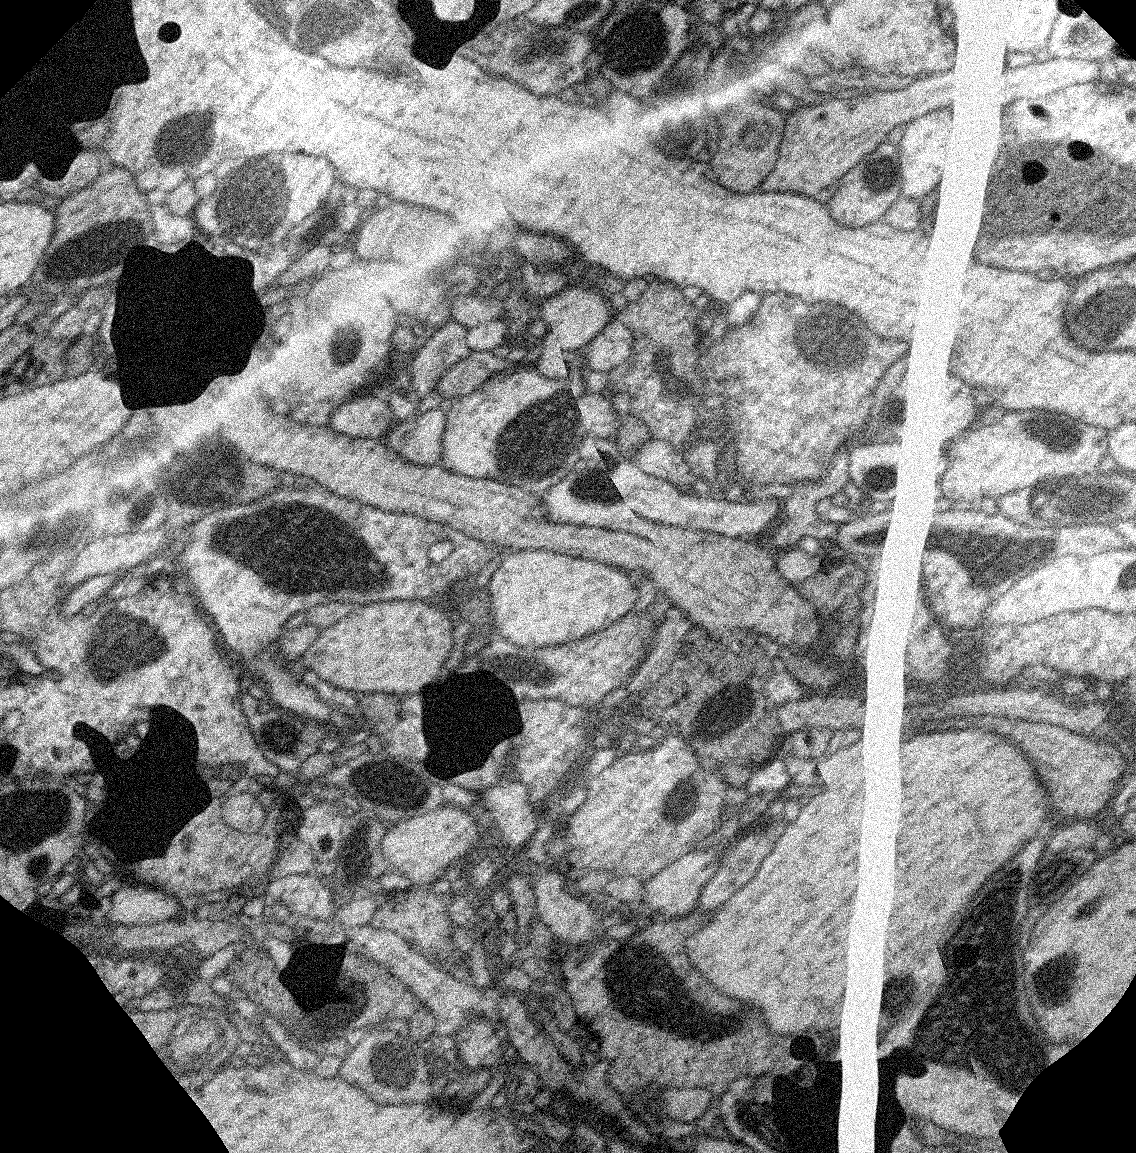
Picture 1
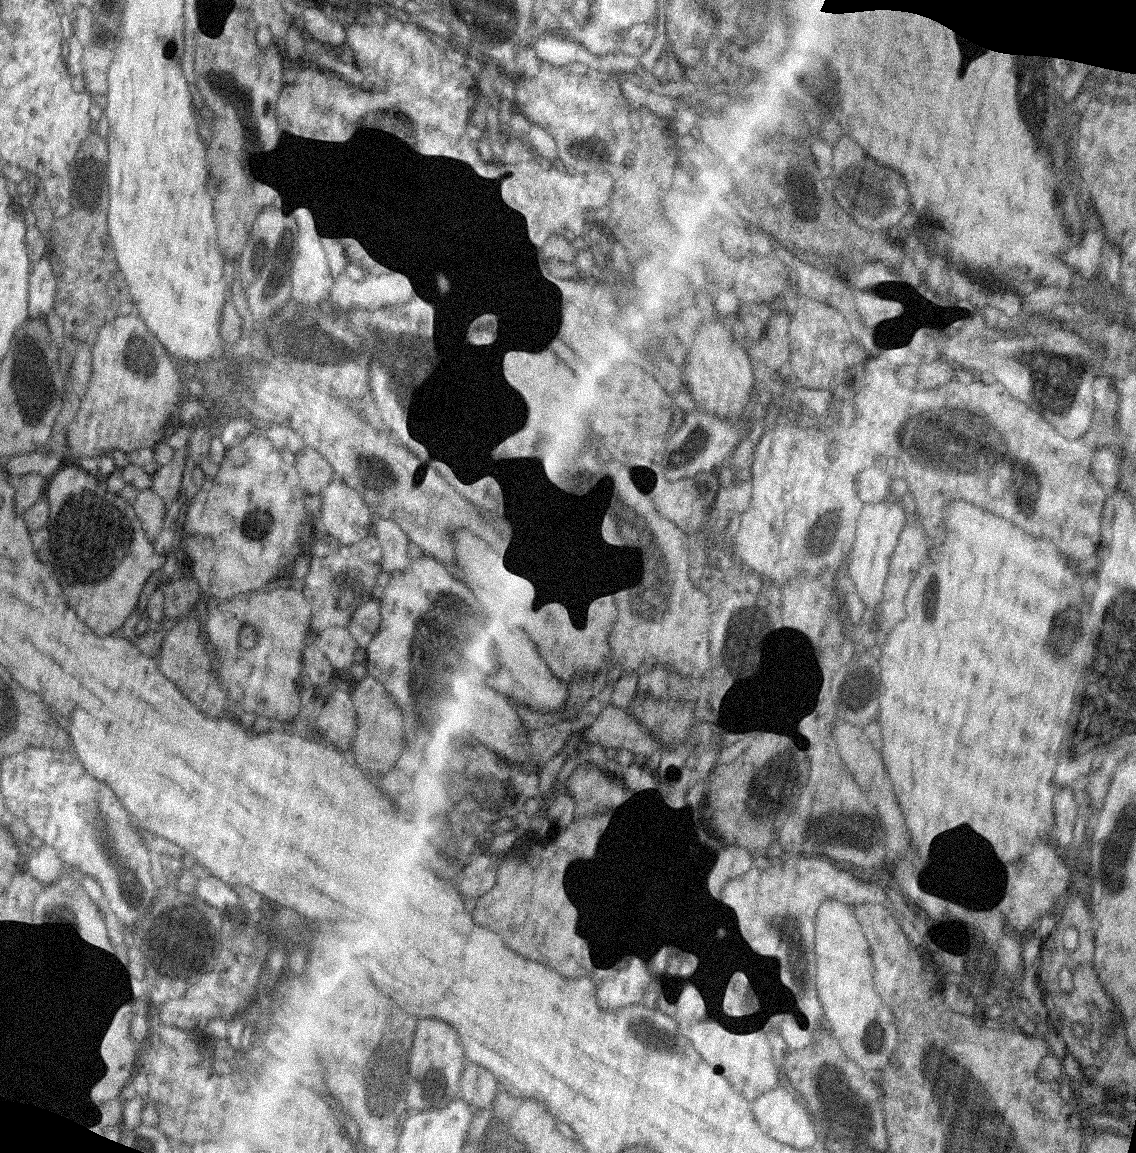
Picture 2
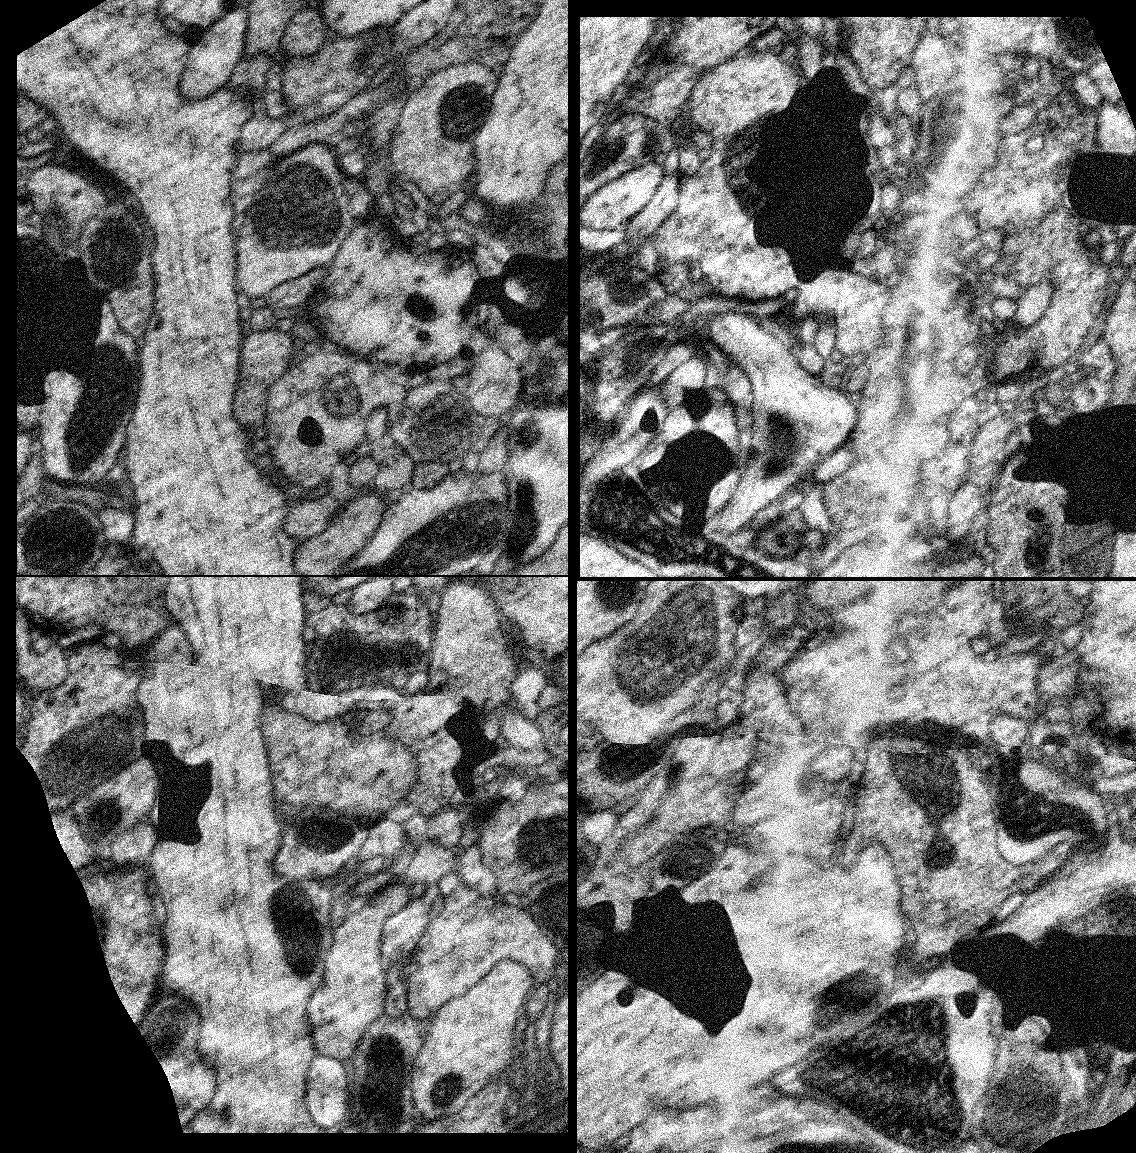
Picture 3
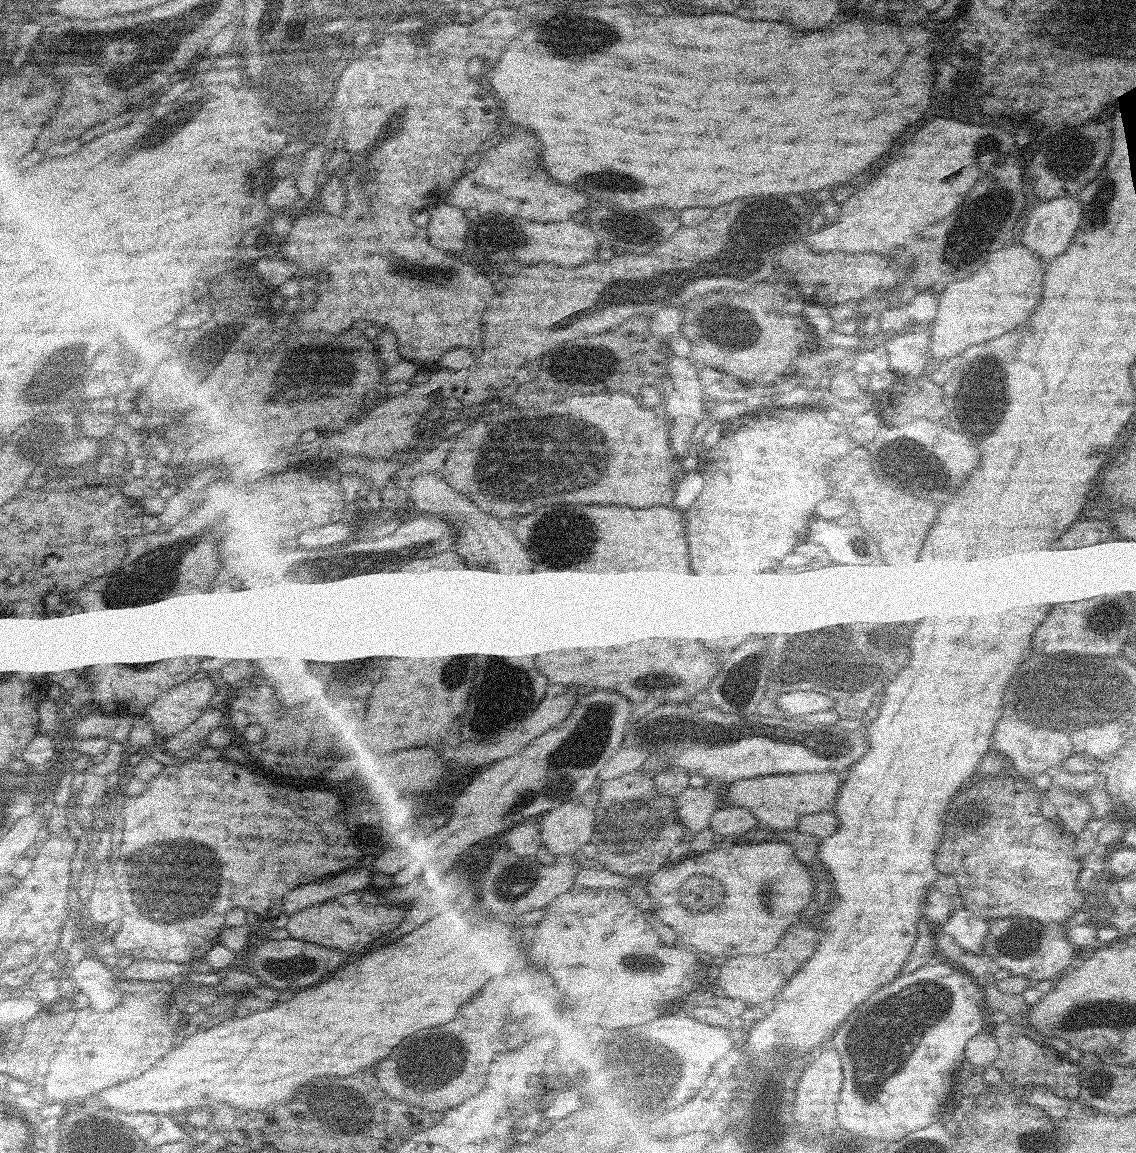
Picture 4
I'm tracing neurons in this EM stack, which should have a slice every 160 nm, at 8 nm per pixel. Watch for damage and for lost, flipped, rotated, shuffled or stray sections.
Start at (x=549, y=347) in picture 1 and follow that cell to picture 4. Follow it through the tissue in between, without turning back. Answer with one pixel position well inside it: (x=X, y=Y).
(x=776, y=800)

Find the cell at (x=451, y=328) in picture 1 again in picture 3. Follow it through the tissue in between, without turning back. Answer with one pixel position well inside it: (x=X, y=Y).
(x=438, y=422)

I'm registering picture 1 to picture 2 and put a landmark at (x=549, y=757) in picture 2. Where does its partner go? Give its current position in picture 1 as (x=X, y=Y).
(x=688, y=452)

